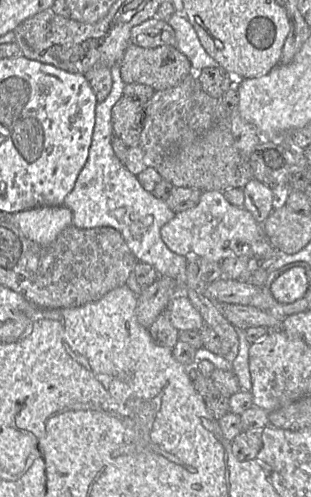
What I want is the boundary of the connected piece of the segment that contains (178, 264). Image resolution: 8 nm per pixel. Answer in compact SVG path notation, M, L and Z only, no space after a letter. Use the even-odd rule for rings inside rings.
M120 63L113 65L110 73L112 88L106 99L96 105L95 124L87 162L80 171L74 188L65 197L63 205L72 211L72 226L81 229L98 227L116 229L138 261L151 265L160 277L171 277L185 286L187 257L169 250L160 235L161 227L176 214L165 201L146 191L137 177L126 169L114 153L111 110L123 97L125 83L121 78Z

